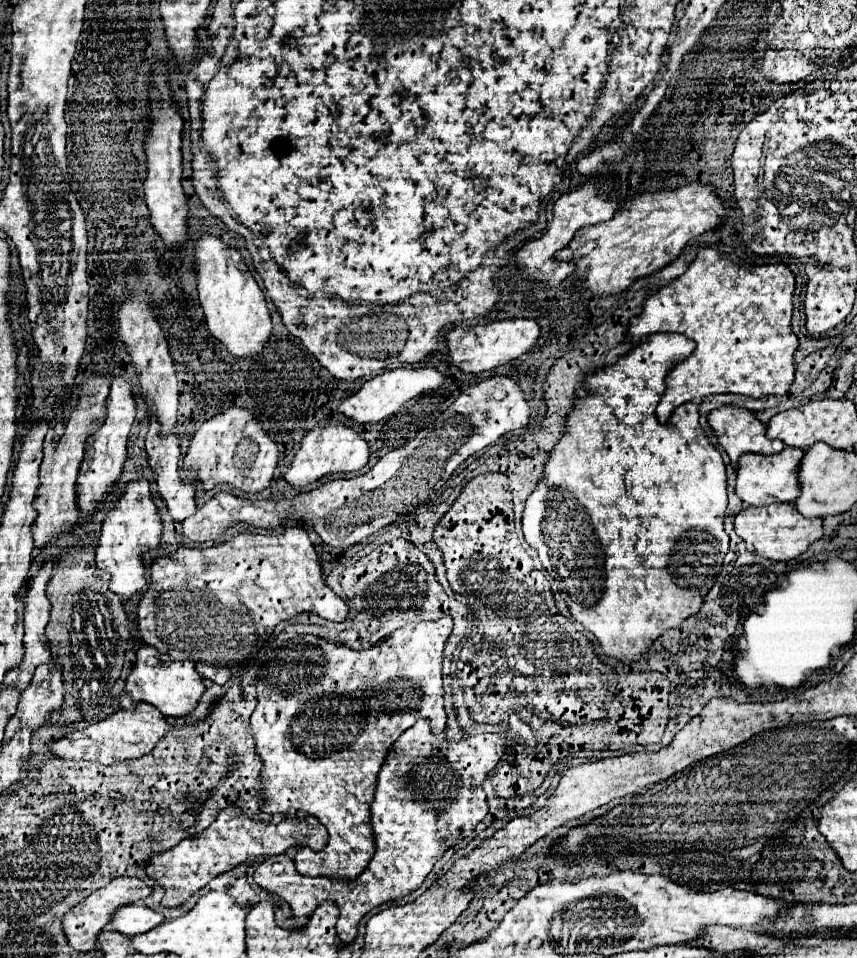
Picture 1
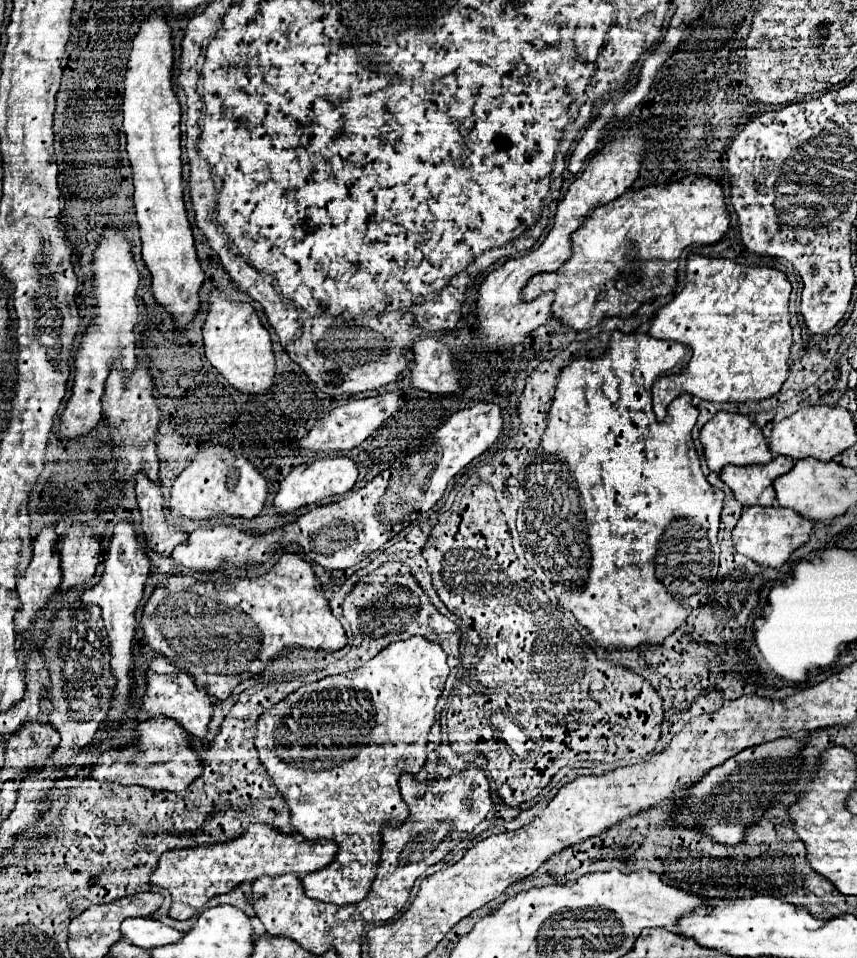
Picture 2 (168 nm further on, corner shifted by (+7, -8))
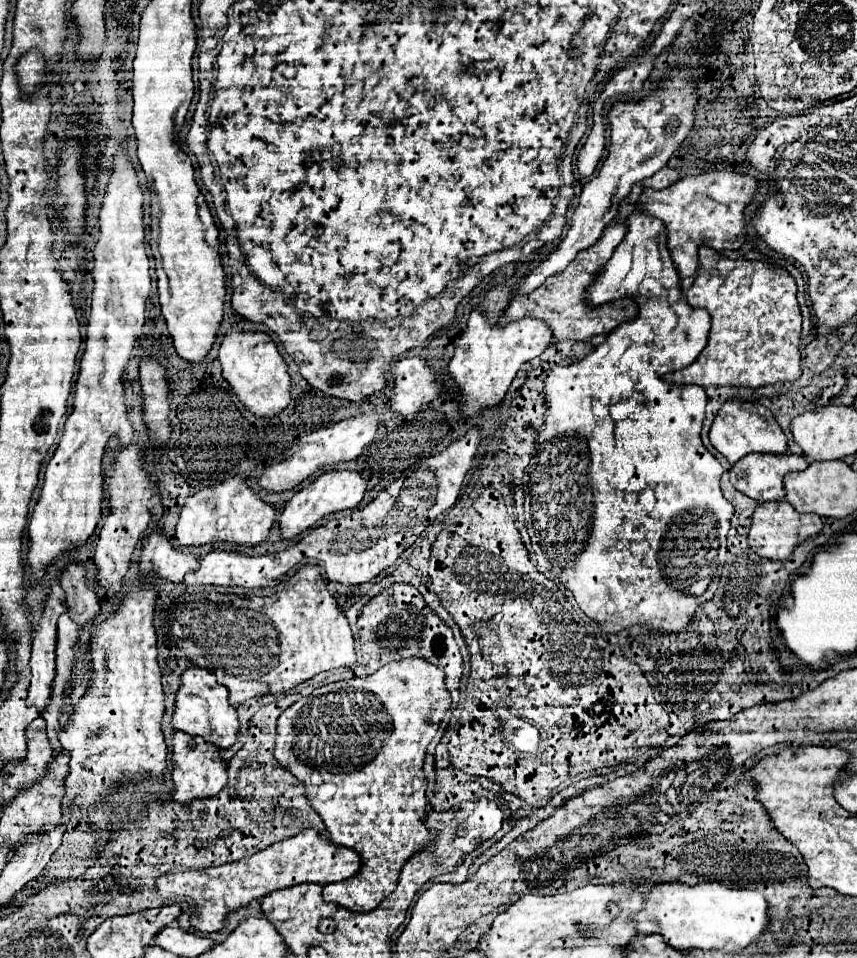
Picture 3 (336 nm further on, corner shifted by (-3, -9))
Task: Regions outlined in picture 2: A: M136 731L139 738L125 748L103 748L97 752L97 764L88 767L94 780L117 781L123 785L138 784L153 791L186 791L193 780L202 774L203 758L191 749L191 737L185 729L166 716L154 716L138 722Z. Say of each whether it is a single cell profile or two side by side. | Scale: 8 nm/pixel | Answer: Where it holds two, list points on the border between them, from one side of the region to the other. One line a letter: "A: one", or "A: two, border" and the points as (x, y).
A: one

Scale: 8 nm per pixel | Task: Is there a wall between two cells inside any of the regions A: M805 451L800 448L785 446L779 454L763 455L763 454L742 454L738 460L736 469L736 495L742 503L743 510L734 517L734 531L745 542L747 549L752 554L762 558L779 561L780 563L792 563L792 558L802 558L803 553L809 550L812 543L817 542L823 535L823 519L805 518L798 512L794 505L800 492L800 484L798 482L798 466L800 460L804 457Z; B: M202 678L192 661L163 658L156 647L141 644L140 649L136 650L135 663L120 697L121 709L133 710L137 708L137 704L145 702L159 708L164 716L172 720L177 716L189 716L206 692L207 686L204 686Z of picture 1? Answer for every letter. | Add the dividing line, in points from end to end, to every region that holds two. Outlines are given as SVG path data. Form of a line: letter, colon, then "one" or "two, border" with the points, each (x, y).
A: two, border (793, 503), (786, 501), (744, 506)
B: one

